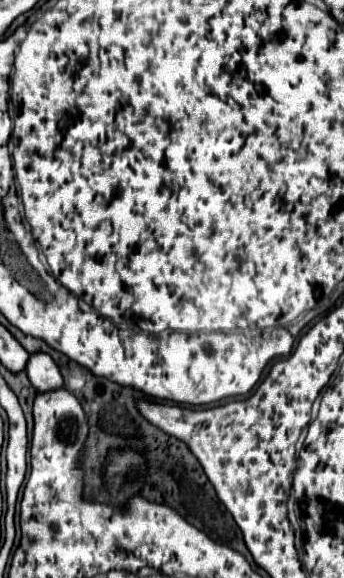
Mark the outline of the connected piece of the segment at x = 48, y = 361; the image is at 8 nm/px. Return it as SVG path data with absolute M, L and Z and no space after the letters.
M46 352L30 354L26 364L26 374L38 392L44 392L48 388L60 388L64 384L56 362Z

